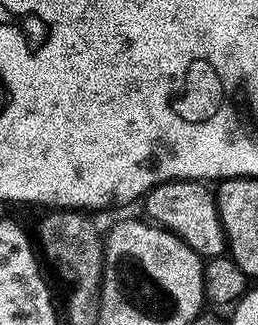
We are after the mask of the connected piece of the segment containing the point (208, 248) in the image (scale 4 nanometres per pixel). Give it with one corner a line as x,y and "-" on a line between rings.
183,181
160,185
149,193
145,206
148,218
158,226
172,232
204,259
220,258
223,242
227,241
225,226
219,213
217,196
202,182

